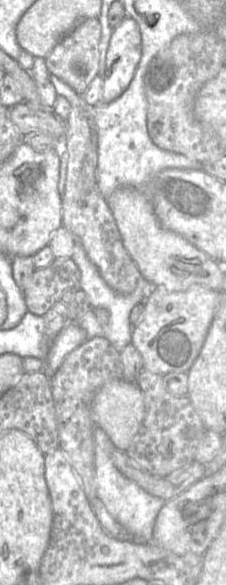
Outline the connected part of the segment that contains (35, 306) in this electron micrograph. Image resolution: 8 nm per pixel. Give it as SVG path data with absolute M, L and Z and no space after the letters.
M72 258L56 259L47 267L35 269L23 290L27 309L43 317L52 306L61 302L68 289L79 289L81 273Z

